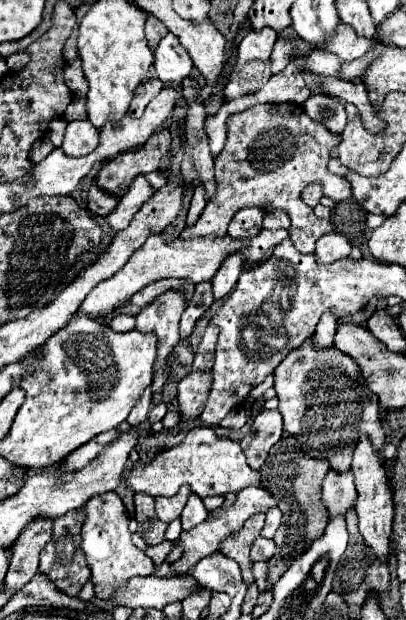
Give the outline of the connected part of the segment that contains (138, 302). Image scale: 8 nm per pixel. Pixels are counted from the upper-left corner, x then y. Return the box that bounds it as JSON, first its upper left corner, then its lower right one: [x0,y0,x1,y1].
[95,278,195,324]

